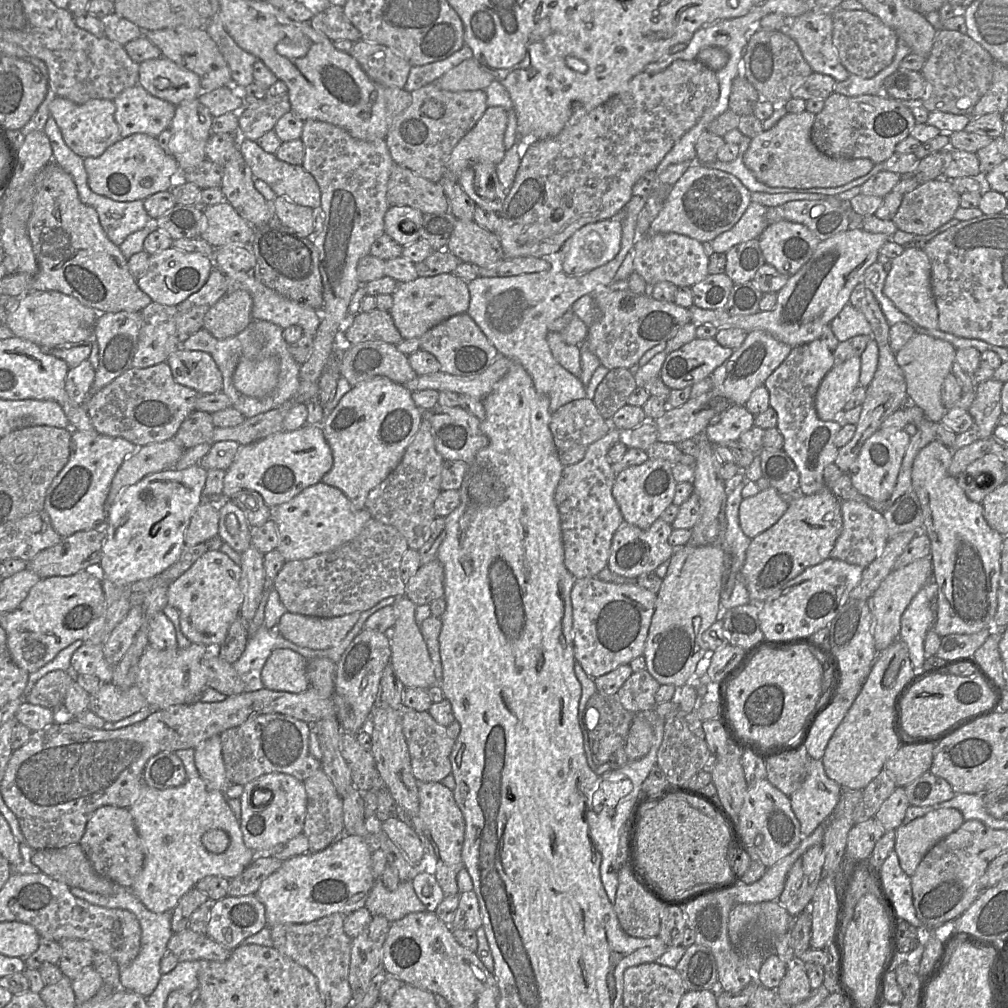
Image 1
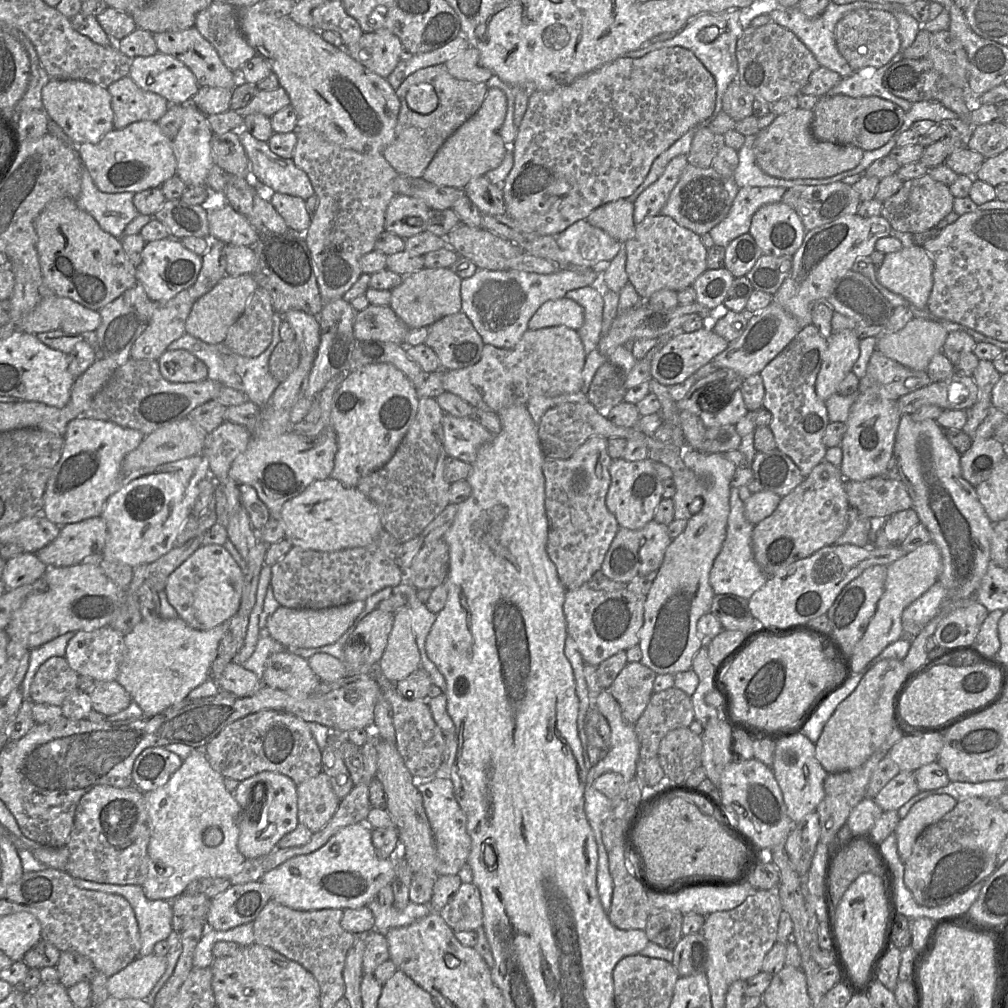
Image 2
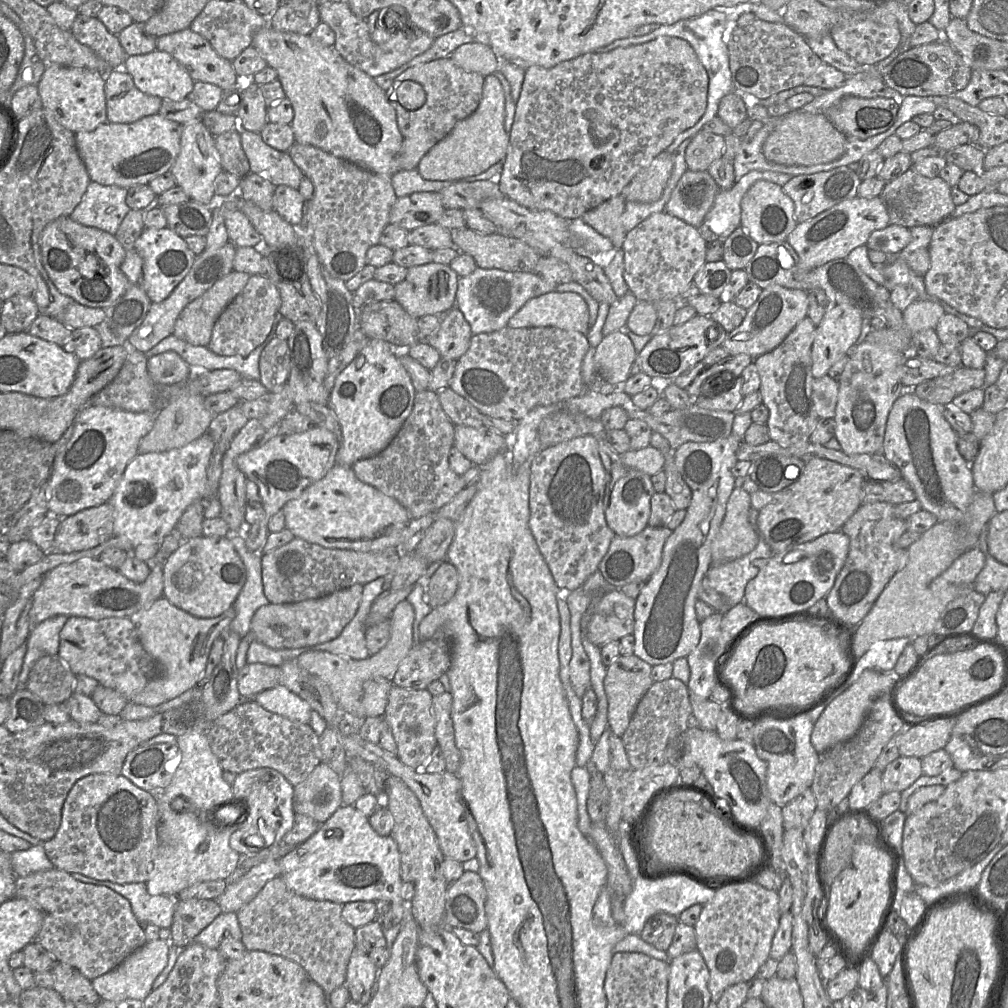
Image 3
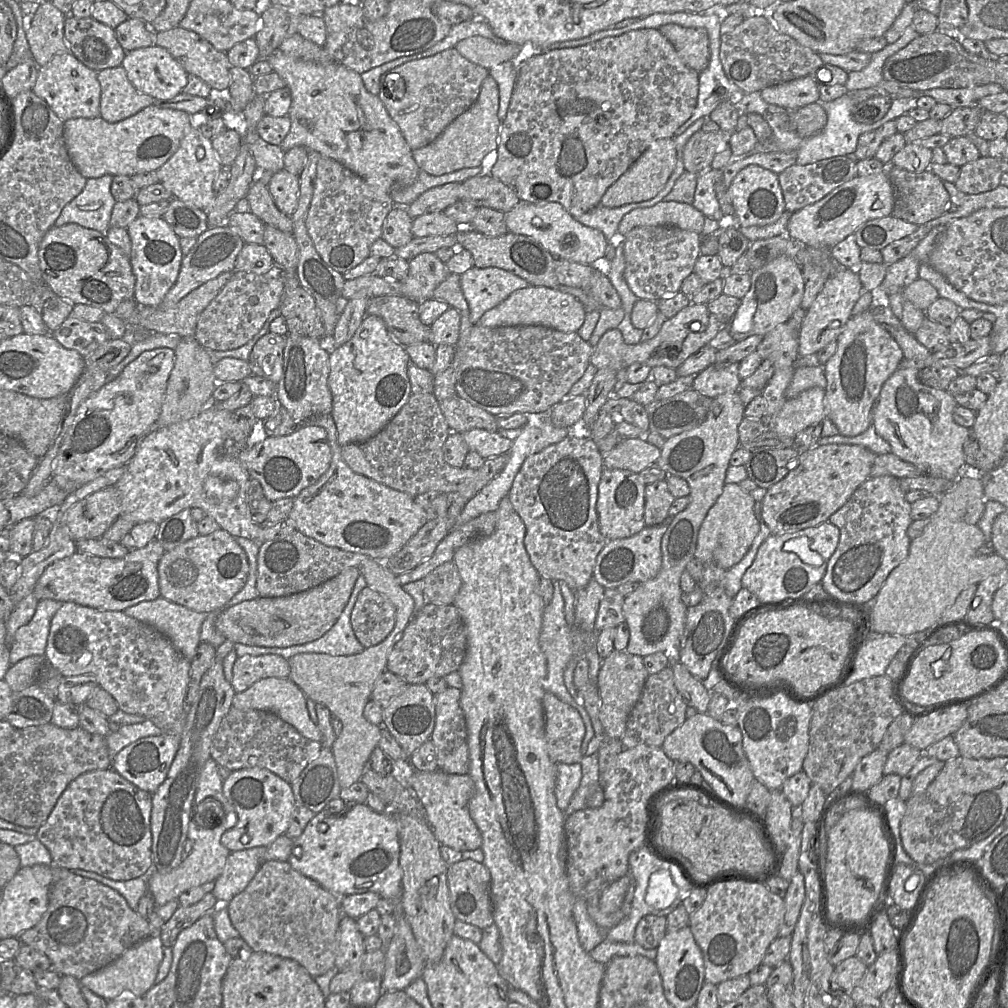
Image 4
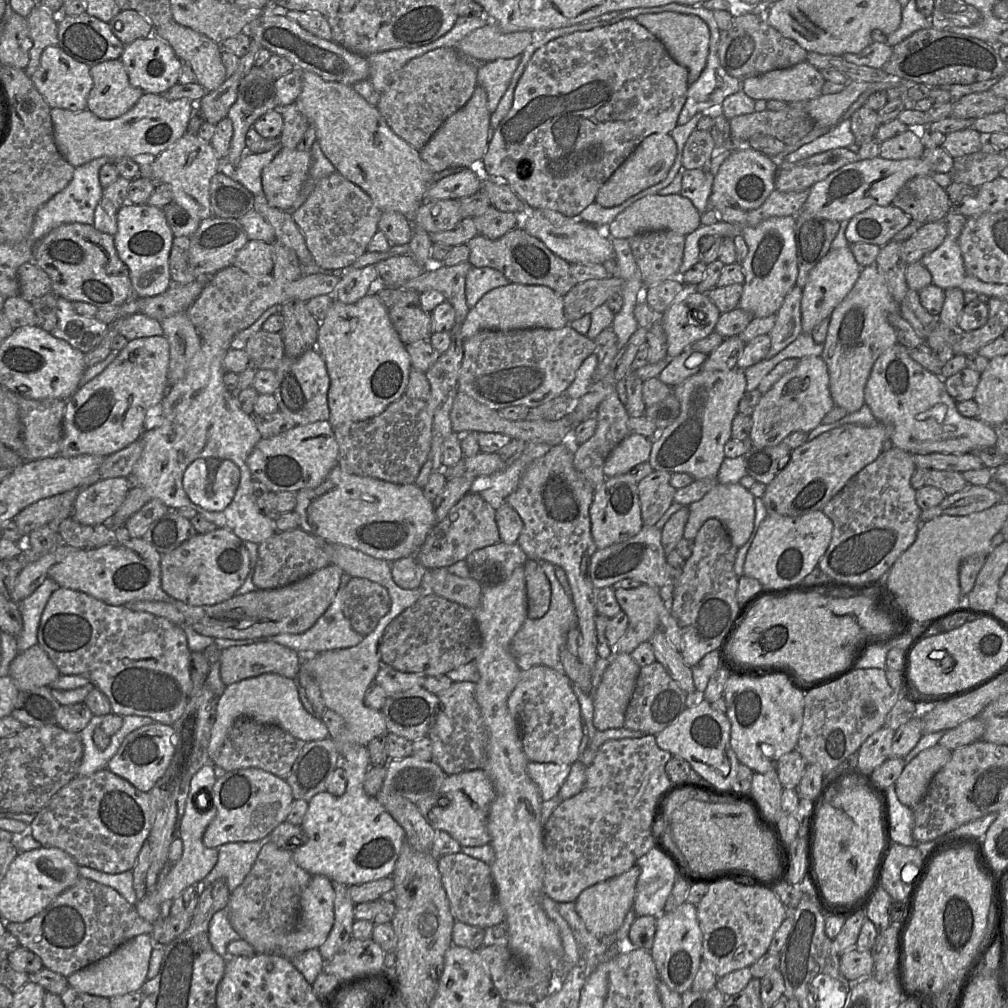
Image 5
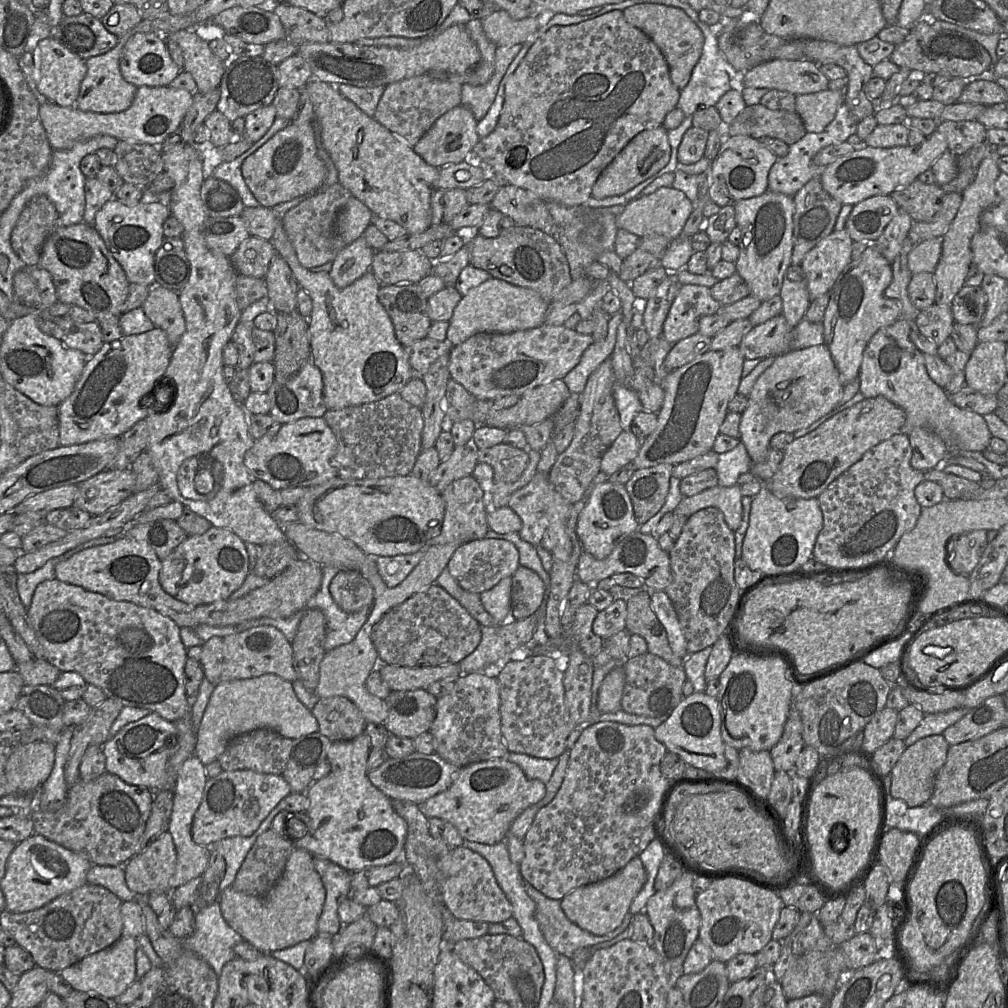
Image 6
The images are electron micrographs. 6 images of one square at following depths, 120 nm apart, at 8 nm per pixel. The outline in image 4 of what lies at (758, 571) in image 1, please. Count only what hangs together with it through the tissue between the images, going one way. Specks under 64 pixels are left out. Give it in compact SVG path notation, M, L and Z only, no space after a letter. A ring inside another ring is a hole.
M855 444L816 445L799 453L799 464L782 480L767 489L762 500L761 514L771 534L782 535L829 521L829 517L839 510L853 495L856 489L869 477L876 454L869 449Z

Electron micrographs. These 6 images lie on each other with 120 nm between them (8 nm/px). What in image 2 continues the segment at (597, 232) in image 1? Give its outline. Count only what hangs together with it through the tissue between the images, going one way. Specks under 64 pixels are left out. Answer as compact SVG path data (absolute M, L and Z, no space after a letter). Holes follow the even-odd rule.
M581 219L556 236L571 268L598 268L609 263L623 244Z

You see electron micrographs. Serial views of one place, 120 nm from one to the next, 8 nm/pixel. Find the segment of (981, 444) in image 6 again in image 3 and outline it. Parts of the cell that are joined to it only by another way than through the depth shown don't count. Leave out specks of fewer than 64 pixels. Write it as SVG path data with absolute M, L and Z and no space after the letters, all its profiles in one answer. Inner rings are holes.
M905 390L894 402L887 419L883 455L901 471L921 503L938 522L962 523L976 488L970 464L958 450L957 432L946 420L946 406L920 399Z

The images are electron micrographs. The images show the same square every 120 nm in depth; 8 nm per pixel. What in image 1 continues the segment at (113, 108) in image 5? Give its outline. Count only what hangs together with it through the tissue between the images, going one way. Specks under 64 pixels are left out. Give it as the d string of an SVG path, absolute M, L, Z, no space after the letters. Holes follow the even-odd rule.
M140 85L126 88L113 100L113 103L115 121L122 138L136 133L144 133L157 138L162 131L170 128L176 111L175 105L153 96Z

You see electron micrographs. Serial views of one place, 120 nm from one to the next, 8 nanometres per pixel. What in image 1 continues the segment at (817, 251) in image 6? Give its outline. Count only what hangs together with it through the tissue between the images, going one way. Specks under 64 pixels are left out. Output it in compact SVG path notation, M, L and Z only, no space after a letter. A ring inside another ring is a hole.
M852 357L835 364L816 393L816 412L823 421L837 420L853 390L860 384L861 361Z

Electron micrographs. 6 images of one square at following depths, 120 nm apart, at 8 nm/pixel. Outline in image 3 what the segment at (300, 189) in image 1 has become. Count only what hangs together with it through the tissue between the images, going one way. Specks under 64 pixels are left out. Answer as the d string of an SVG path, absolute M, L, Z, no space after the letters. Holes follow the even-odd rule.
M241 130L241 145L250 165L250 172L267 177L274 185L299 189L304 174L288 152L267 145L259 133Z

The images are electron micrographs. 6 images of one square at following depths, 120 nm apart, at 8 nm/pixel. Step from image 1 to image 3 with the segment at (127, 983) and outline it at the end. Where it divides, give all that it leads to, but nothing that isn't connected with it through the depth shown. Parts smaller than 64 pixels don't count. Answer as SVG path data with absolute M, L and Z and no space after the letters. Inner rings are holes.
M80 873L70 874L76 880L106 886L125 897L141 925L153 924L158 928L171 928L177 897L150 895L144 882L118 884L108 880L97 880Z

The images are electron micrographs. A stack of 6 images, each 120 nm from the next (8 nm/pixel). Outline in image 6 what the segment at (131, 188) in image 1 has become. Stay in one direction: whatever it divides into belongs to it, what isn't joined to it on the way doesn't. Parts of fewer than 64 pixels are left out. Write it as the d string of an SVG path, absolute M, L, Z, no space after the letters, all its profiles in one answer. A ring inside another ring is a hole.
M141 86L132 105L123 112L93 113L78 108L65 108L51 102L41 104L39 115L53 150L69 150L78 141L98 135L109 135L118 141L145 143L161 146L171 134L179 130L183 119L193 103L194 95L185 89L169 86Z

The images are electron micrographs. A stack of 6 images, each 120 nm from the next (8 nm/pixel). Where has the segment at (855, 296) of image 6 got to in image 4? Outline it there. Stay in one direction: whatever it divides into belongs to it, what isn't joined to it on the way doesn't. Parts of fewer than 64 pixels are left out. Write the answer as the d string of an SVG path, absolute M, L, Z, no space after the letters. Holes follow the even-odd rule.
M871 310L853 315L844 331L836 340L837 350L824 365L827 378L826 414L836 425L839 434L854 437L865 432L873 425L872 414L881 388L887 379L901 366L904 354L894 337L874 320Z

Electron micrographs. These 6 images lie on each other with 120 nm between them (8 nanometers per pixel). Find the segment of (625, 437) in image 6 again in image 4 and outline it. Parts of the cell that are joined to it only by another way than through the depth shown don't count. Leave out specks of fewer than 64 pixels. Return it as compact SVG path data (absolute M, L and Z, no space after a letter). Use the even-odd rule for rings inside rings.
M644 438L620 441L610 452L602 454L603 467L609 470L628 470L639 474L648 466L657 463L661 449Z

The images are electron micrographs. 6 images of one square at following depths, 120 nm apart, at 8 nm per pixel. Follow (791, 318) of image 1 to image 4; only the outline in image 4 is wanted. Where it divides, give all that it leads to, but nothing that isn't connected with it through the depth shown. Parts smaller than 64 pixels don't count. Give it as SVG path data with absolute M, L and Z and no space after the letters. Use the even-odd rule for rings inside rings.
M887 171L869 176L857 175L820 201L791 214L786 235L808 247L831 249L854 234L866 221L891 215L893 207L894 195Z

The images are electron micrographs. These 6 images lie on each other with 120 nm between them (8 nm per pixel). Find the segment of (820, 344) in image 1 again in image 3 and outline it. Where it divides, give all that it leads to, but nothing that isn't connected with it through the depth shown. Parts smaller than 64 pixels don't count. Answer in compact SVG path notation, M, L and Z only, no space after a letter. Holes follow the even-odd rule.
M807 315L777 348L754 360L761 378L759 391L762 403L769 410L766 423L769 436L783 448L810 442L810 435L819 419L812 400L812 385L815 378L812 373L811 351L815 333L816 326Z

